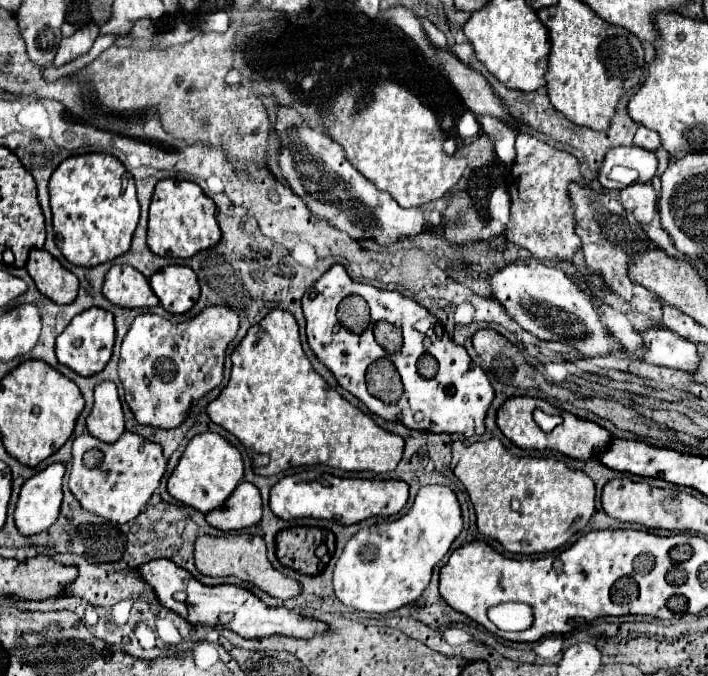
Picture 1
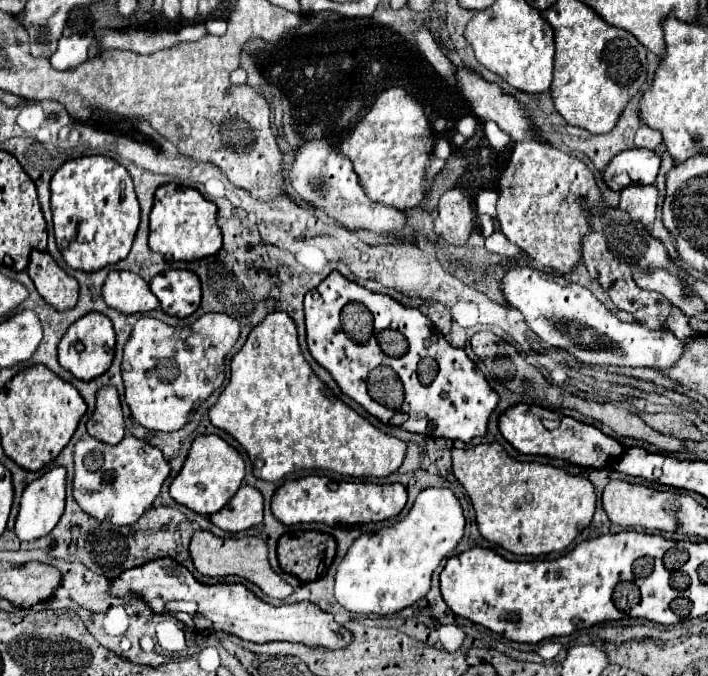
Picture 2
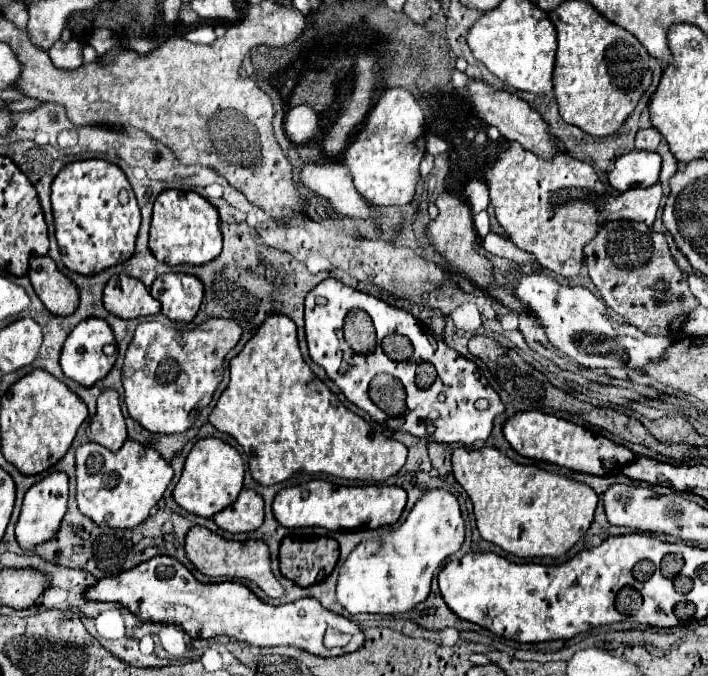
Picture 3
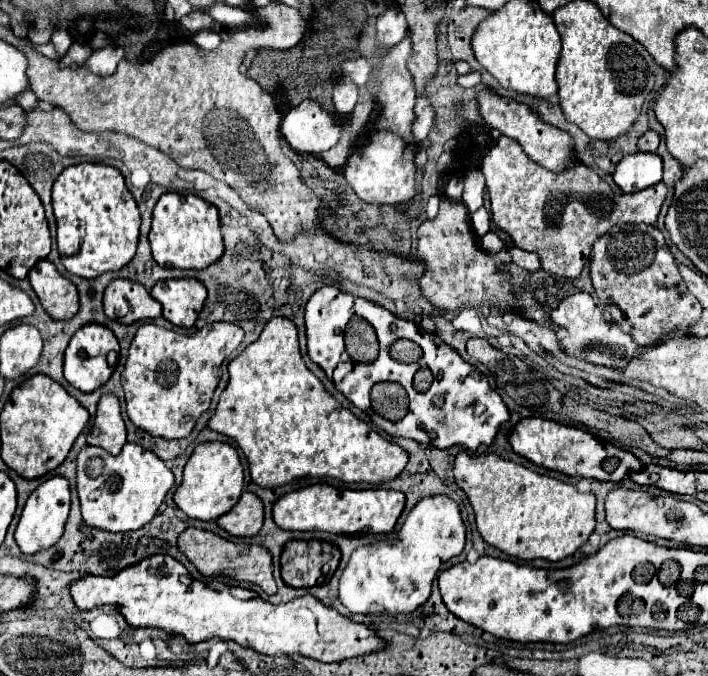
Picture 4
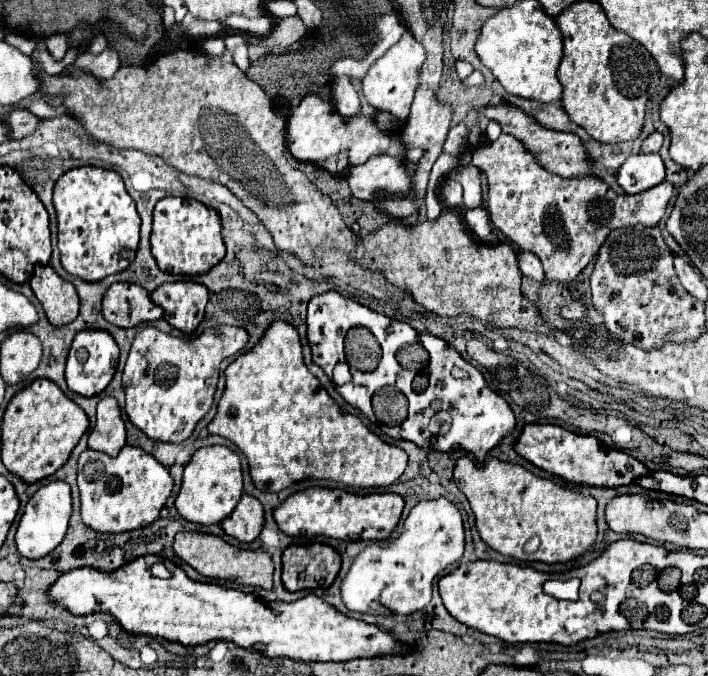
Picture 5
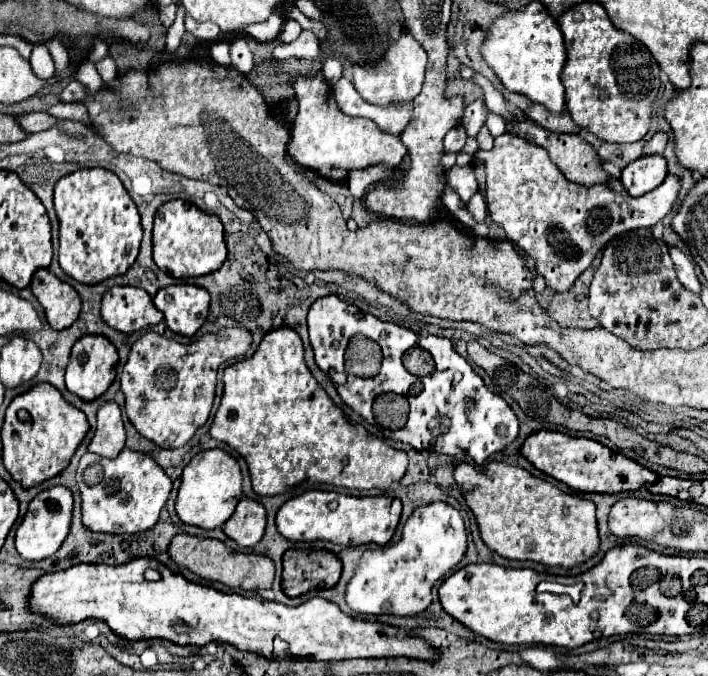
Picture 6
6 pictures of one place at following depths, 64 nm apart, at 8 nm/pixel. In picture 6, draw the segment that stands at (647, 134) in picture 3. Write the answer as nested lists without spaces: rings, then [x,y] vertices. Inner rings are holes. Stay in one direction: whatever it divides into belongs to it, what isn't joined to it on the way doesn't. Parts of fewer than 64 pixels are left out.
[[[656,132],[646,144],[644,144],[644,154],[662,154],[666,148],[668,136],[664,132]]]

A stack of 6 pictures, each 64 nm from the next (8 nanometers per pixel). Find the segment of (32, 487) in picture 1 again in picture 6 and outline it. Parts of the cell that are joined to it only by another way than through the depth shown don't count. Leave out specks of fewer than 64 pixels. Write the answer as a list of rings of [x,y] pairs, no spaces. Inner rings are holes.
[[[52,486],[40,492],[26,510],[22,524],[16,530],[16,550],[24,560],[42,560],[52,556],[64,542],[72,520],[72,492],[66,486]]]

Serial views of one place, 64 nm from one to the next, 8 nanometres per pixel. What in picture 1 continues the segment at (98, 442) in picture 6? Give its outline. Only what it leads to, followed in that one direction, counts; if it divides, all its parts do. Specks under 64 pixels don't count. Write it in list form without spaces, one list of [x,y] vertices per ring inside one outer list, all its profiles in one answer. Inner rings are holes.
[[[114,382],[94,388],[94,406],[86,418],[88,432],[104,442],[116,442],[124,432],[124,412]]]

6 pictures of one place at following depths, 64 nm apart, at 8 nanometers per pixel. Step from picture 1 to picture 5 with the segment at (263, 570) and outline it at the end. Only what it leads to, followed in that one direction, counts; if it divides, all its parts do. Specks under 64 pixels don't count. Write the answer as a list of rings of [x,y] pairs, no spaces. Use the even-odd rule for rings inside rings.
[[[180,532],[174,540],[174,552],[180,560],[188,562],[202,576],[210,576],[216,580],[228,580],[238,586],[260,586],[264,590],[272,590],[272,558],[268,552],[260,550],[242,550],[220,536],[202,534],[202,532]]]

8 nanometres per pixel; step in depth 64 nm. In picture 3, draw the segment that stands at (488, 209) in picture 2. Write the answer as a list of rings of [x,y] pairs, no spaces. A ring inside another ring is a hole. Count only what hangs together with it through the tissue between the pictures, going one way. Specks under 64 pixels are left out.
[[[472,180],[466,188],[464,188],[466,200],[470,202],[470,208],[474,214],[486,210],[490,206],[490,194],[488,194],[488,186],[482,180]]]

